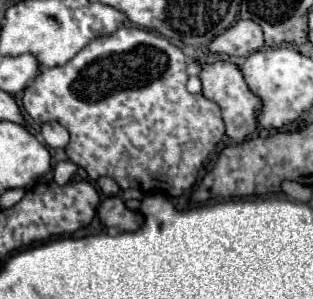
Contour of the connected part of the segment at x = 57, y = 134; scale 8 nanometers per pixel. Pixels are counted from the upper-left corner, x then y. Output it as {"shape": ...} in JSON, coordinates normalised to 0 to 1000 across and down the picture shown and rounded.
{"shape":[[[185,408],[141,415],[134,421],[134,455],[141,455],[141,468],[160,495],[211,495],[217,468],[224,468],[217,435],[204,421],[192,421]]]}

